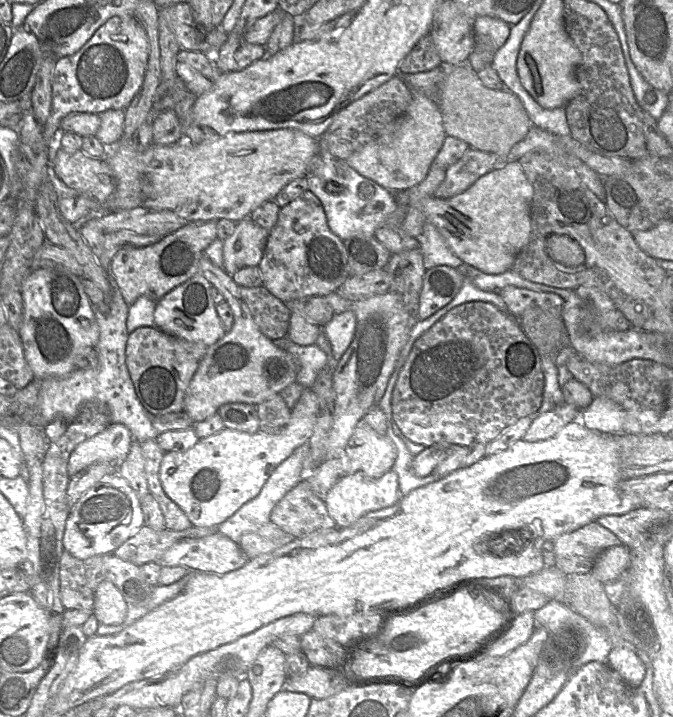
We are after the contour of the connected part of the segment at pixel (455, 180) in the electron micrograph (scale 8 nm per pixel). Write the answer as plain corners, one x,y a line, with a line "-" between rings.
469,148
456,163
446,169
445,178
433,196
439,199
447,199
463,193
481,176
491,172
498,159
502,158
495,153

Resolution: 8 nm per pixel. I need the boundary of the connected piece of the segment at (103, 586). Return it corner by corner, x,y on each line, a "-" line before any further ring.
111,581
101,582
94,594
93,614
99,624
119,625
124,622
128,606
118,588

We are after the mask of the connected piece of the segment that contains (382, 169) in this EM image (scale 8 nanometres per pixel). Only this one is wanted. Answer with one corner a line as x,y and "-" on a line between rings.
415,91
409,107
393,129
355,151
345,162
389,191
405,191
416,187
427,176
445,137
439,105

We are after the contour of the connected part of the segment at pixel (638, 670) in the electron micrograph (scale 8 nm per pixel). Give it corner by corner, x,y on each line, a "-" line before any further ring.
613,646
606,663
620,679
633,688
641,684
646,674
644,663
629,647

